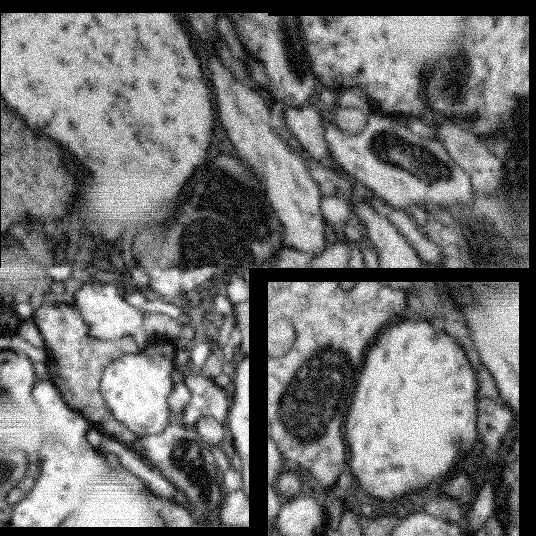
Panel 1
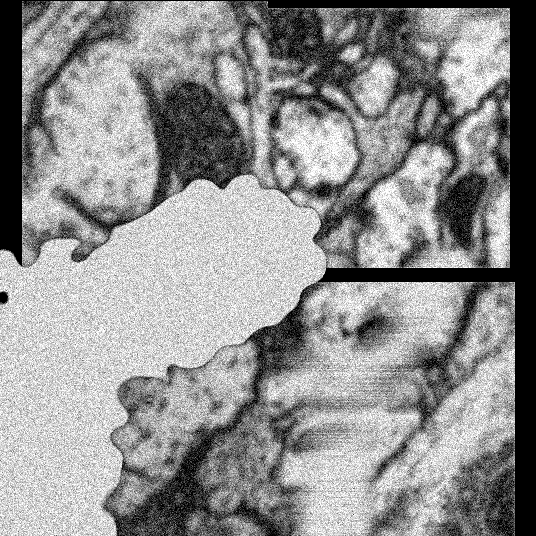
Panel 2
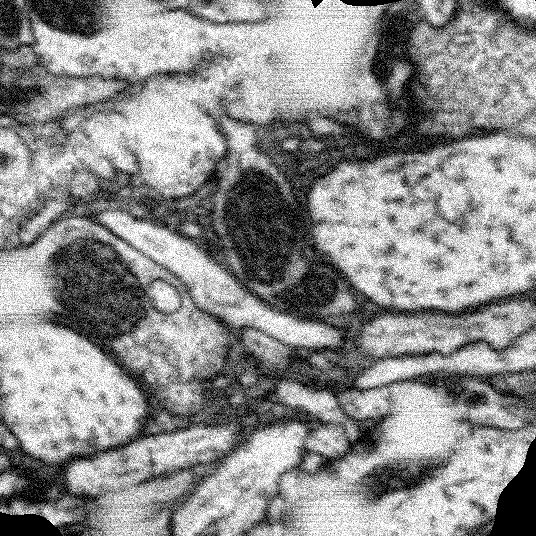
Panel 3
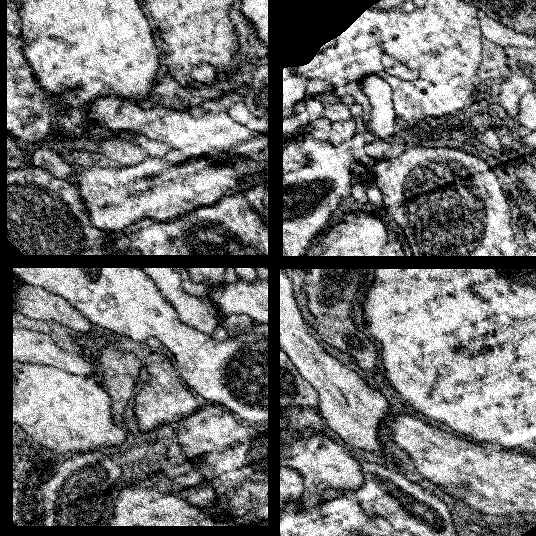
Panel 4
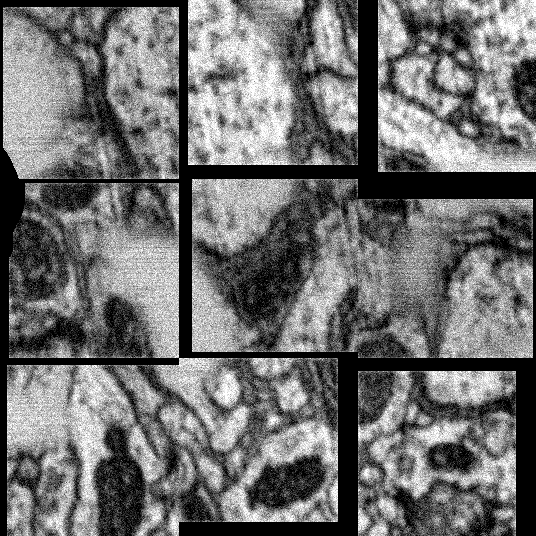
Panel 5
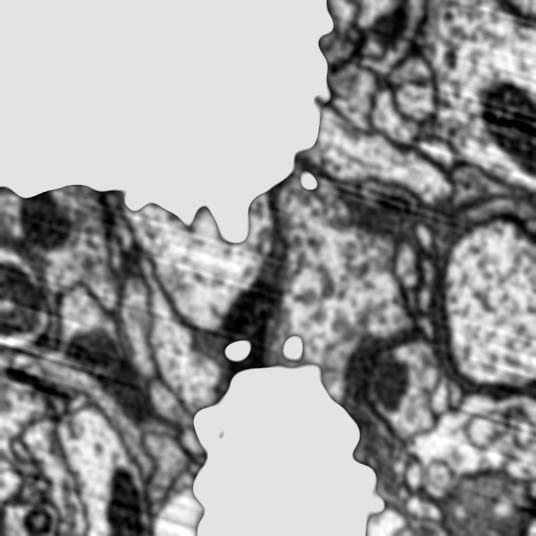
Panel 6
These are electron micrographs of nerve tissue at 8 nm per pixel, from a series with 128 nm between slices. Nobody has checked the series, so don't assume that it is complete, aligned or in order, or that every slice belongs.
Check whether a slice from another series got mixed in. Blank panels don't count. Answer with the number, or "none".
none

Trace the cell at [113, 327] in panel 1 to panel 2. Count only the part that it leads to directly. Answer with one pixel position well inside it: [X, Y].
[371, 91]

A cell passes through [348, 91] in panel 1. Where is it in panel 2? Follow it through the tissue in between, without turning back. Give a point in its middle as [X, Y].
[414, 373]

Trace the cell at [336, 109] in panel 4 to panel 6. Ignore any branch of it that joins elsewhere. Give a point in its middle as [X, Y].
[421, 509]

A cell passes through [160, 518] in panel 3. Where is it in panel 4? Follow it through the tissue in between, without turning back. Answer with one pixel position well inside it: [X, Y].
[54, 164]

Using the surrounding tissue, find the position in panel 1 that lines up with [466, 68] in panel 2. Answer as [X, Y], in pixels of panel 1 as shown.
[1, 293]

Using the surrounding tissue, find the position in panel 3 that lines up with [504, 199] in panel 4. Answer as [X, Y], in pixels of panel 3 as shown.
[139, 248]

